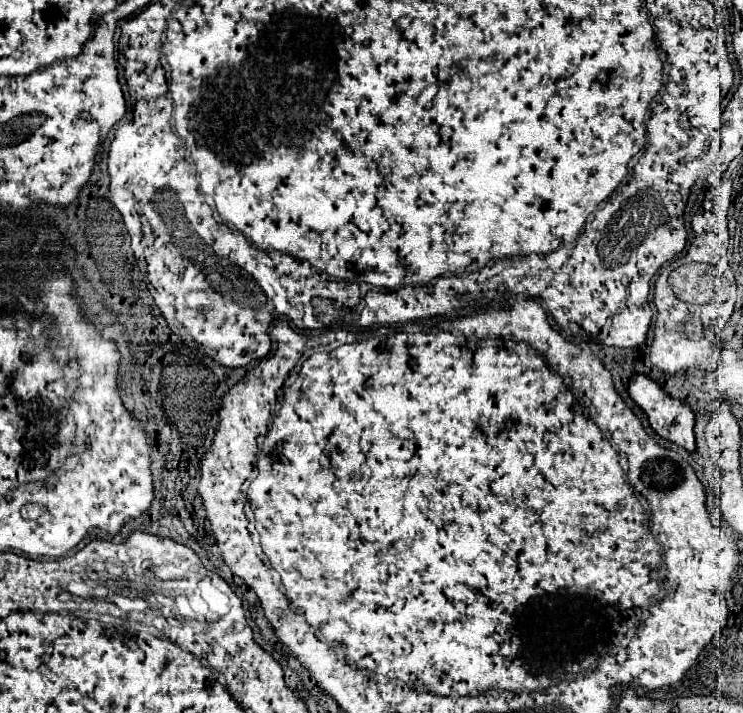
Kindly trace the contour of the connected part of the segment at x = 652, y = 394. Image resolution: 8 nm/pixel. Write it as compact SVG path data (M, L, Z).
M635 374L631 376L629 380L629 396L645 410L647 418L649 418L649 424L651 428L661 436L661 438L667 438L683 448L687 448L689 452L695 450L695 436L693 436L693 410L691 408L685 408L685 404L673 396L669 396L655 380L651 380L649 376L645 374Z

